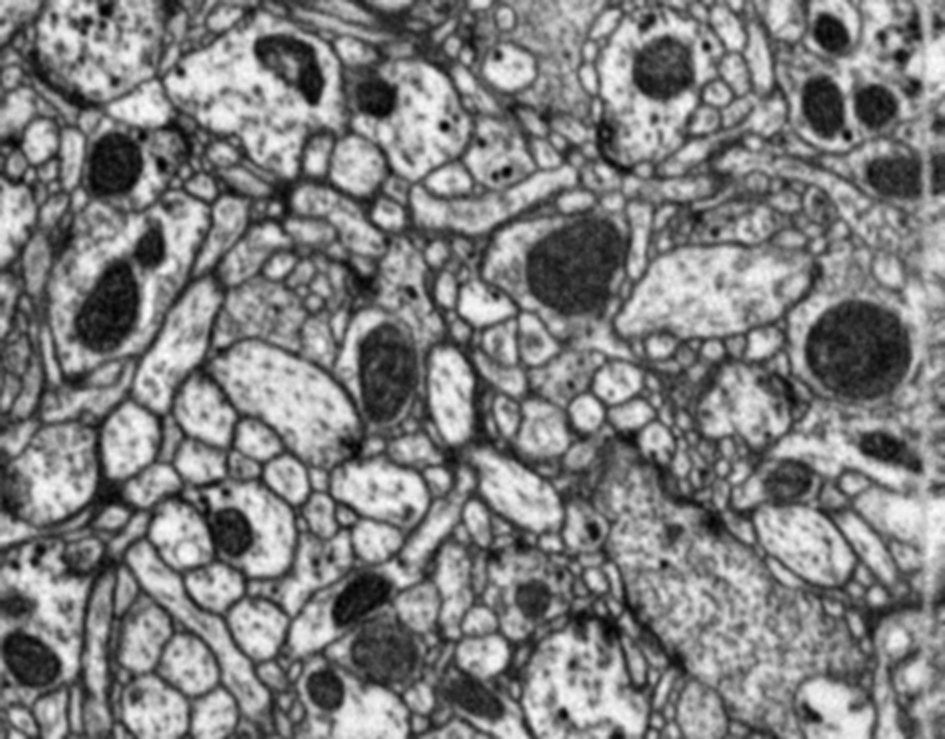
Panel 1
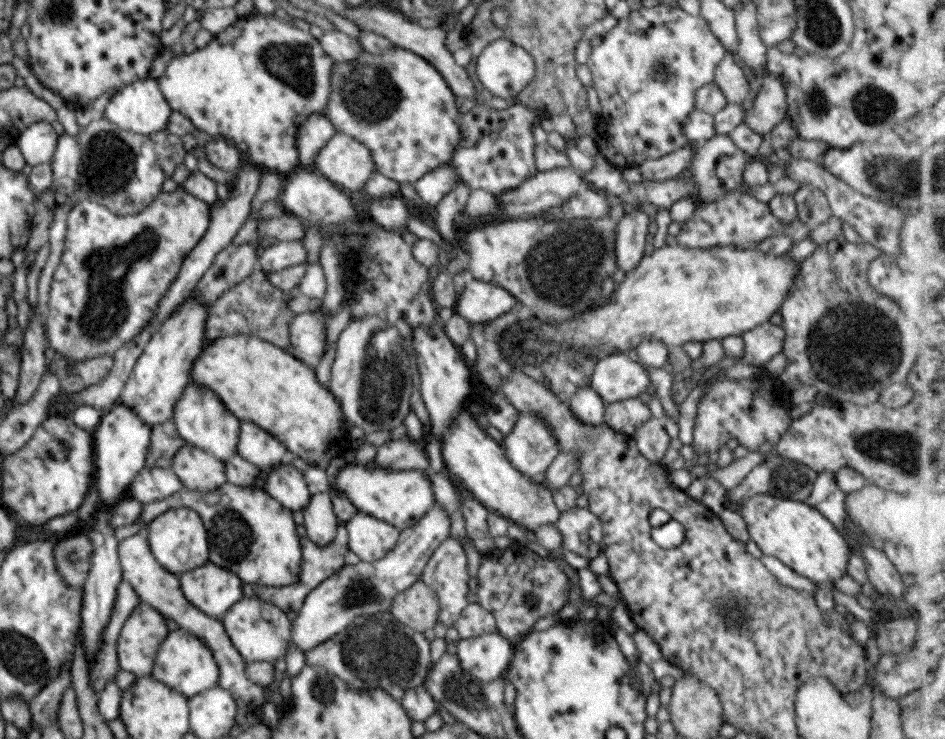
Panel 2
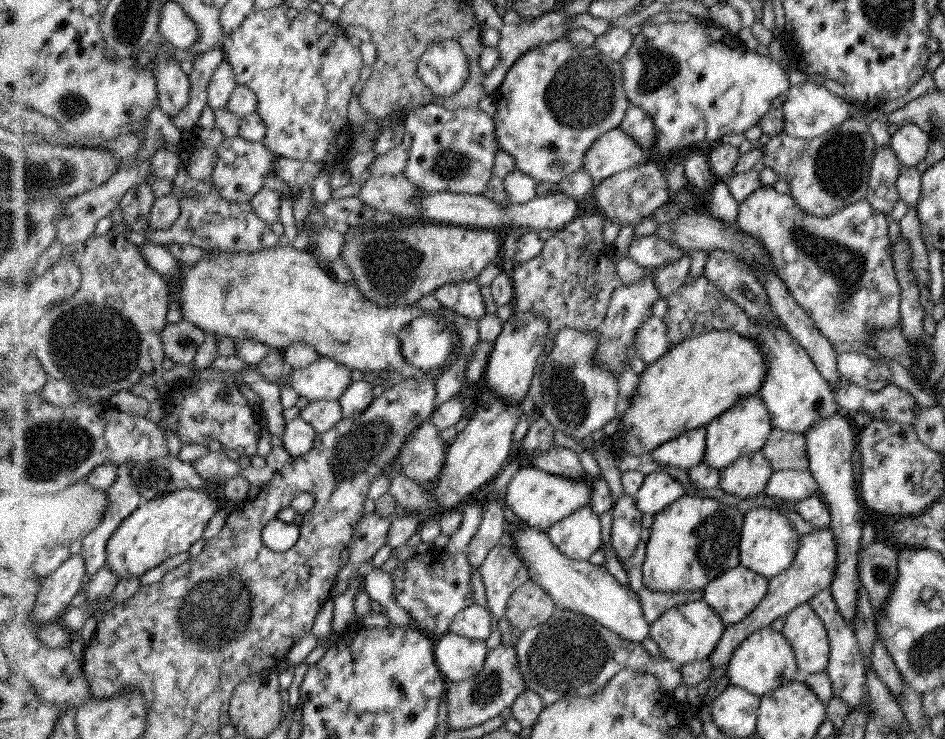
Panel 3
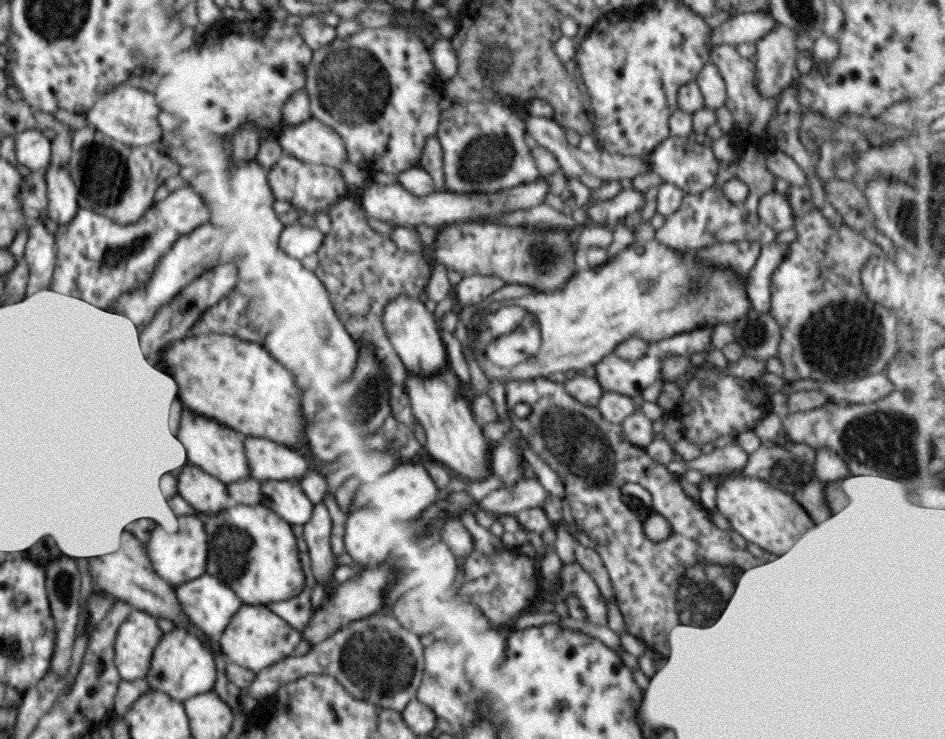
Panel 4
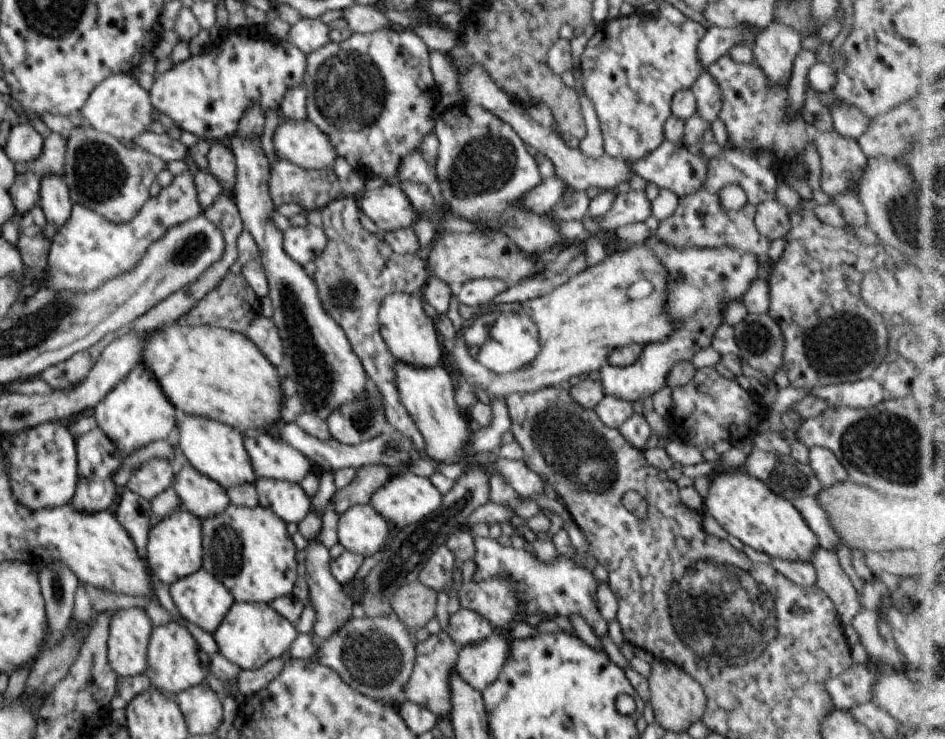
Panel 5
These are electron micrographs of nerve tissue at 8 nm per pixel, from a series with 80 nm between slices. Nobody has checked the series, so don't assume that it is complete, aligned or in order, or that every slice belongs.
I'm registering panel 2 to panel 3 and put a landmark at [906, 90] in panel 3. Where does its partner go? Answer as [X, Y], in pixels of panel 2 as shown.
[38, 90]

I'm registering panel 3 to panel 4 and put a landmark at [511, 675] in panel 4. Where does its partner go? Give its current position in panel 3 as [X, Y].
[428, 680]

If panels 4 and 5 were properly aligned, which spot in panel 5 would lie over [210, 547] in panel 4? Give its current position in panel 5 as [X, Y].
[207, 541]

